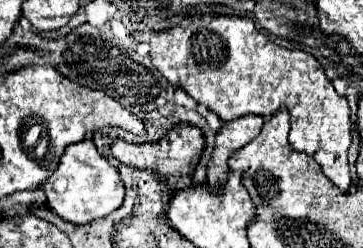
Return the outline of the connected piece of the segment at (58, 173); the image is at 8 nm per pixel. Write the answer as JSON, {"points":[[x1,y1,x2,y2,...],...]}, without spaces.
{"points":[[91,140,71,144,71,148,63,152,59,168,47,178,43,190,47,196,47,206,63,220,75,226,83,226,93,220,109,216,123,204,123,194,125,194,119,172,97,152]]}

